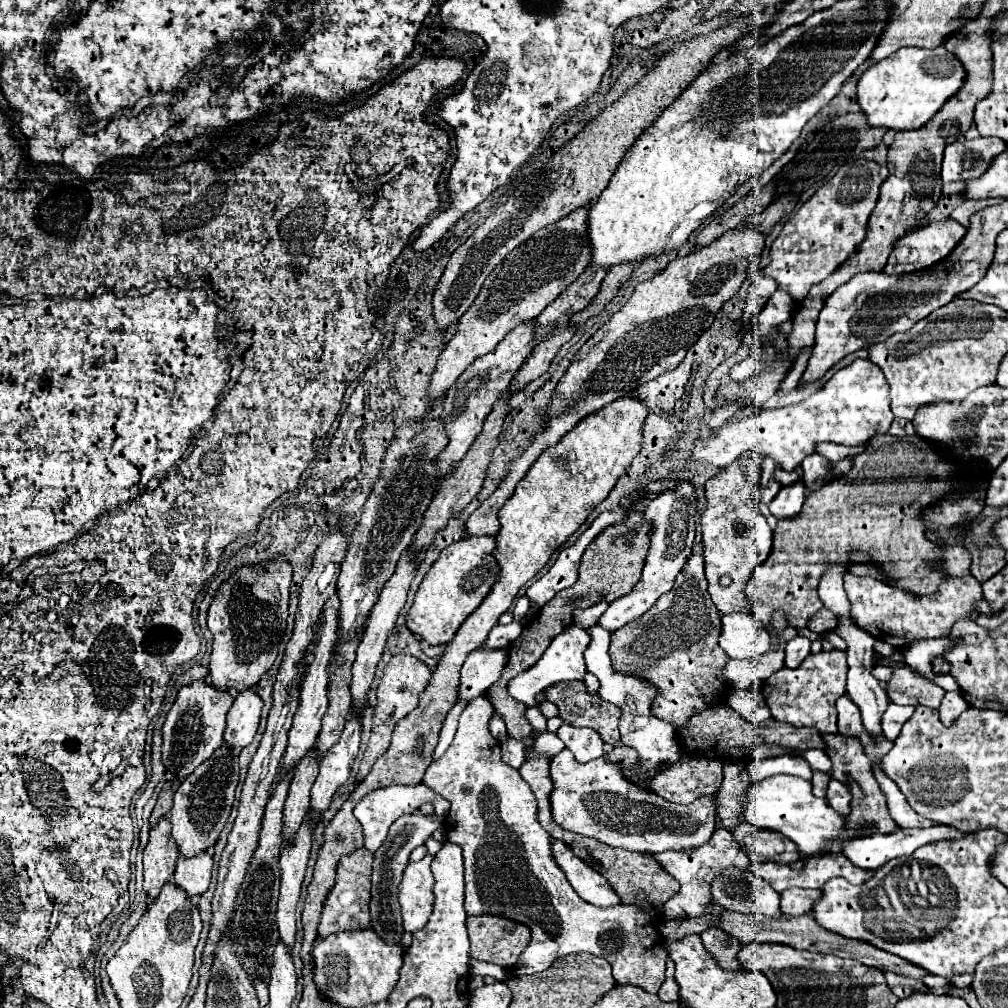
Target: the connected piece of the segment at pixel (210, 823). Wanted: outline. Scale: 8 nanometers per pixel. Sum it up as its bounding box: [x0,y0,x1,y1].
[170,746,240,858]

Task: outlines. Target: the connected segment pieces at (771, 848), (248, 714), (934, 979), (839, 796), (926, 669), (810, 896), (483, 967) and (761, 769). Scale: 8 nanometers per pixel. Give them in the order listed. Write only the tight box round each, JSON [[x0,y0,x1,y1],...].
[[732,822,802,864],[224,690,262,750],[922,975,953,992],[826,778,852,816],[904,638,954,678],[780,888,820,916],[469,958,508,982],[748,754,812,782]]

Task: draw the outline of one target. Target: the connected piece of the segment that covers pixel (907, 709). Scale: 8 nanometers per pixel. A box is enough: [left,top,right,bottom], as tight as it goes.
[881,706,912,739]

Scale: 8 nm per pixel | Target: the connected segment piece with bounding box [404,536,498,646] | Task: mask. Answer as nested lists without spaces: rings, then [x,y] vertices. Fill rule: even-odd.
[[[488,536],[462,538],[460,542],[454,542],[452,546],[444,548],[440,552],[440,558],[424,576],[414,596],[414,604],[406,614],[404,626],[430,646],[450,642],[460,624],[482,604],[484,596],[490,592],[492,584],[498,578],[498,568],[494,564],[496,560],[492,558],[492,550],[494,538]]]

